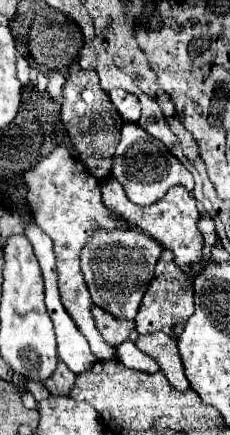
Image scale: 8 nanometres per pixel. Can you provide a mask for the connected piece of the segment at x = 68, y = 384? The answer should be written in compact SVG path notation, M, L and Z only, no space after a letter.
M63 360L57 362L57 368L55 368L55 372L51 374L51 378L43 382L43 386L45 386L49 392L53 392L55 396L57 396L57 394L63 394L63 396L69 394L71 388L73 388L73 384L75 384L75 374L67 368L67 364L65 364Z

